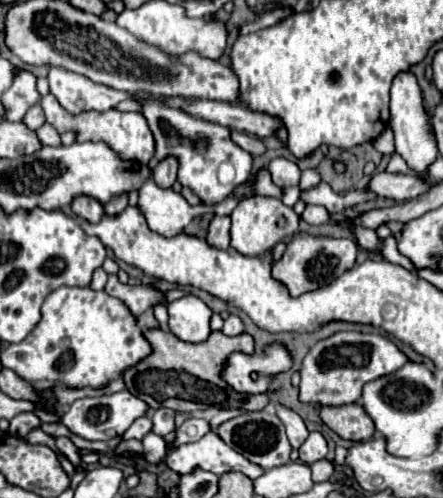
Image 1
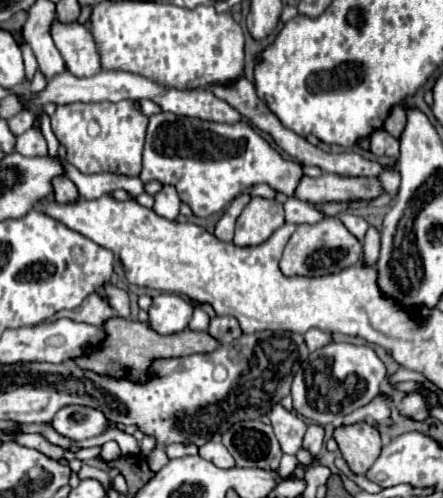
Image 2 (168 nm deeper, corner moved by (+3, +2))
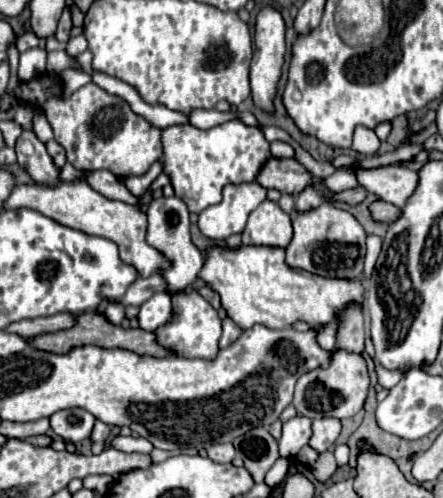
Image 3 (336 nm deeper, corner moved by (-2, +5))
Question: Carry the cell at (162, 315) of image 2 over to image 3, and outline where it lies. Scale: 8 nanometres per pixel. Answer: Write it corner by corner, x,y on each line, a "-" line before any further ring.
166,292
154,294
150,300
146,300
140,306
138,312
138,324
142,330
148,332
154,332
162,324
170,322
170,318
172,318
172,302
170,302
170,294

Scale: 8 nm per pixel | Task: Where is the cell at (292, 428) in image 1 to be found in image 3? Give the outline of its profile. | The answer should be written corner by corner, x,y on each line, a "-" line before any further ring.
294,416
284,424
282,438
280,438
280,456
284,458
294,458
310,440
312,430
310,430
310,418
306,416

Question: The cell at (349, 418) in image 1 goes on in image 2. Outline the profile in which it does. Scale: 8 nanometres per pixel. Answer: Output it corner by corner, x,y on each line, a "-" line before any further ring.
357,421
353,425
339,425
335,427
333,437
341,449
343,459
349,463
351,471
361,475
375,463
383,447
379,431
367,421

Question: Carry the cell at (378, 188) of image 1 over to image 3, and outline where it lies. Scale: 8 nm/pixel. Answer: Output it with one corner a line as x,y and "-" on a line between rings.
268,158
254,182
264,188
274,188
284,194
298,196
306,184
314,184
314,178
294,158

